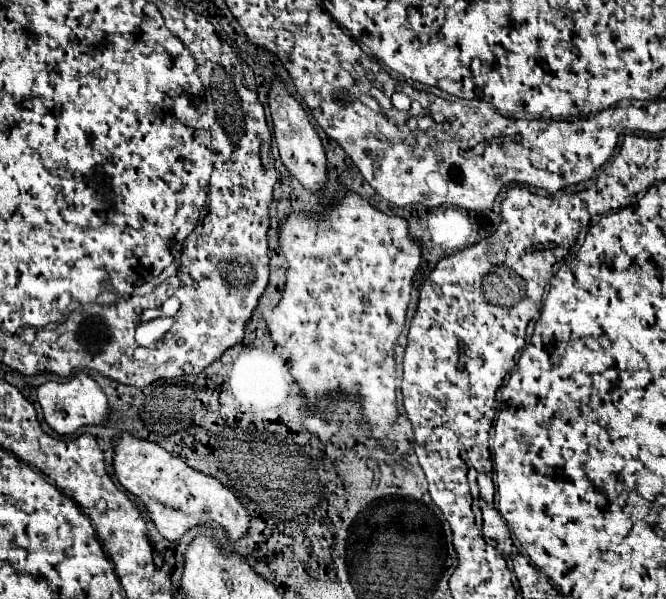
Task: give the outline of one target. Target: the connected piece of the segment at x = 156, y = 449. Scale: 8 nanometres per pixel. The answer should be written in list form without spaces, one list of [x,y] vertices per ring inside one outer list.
[[[122,432],[114,440],[112,466],[116,480],[130,494],[144,502],[158,532],[166,540],[180,540],[188,528],[212,522],[226,528],[230,540],[240,540],[248,530],[250,514],[226,486],[222,486],[216,478],[186,466],[178,456],[172,456],[154,442],[140,440],[130,432]]]

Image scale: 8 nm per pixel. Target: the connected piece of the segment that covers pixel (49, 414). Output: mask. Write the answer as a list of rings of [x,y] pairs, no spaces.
[[[86,372],[74,374],[74,378],[68,382],[54,382],[54,380],[44,382],[42,386],[38,386],[38,402],[42,406],[46,424],[58,434],[72,434],[80,426],[102,424],[108,416],[106,394]]]

